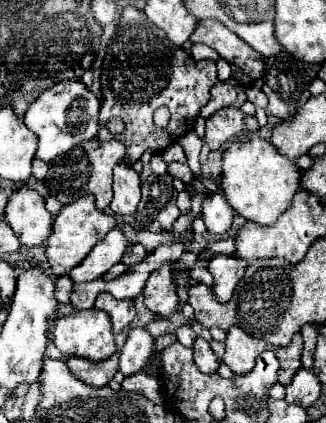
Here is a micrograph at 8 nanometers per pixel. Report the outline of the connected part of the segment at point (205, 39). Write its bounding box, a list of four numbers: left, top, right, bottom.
[190,20,266,86]

